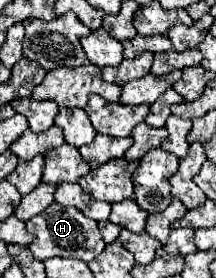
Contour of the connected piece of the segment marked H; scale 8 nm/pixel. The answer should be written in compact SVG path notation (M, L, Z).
M53 202L47 210L33 216L25 224L27 224L27 230L35 236L29 250L41 262L47 258L53 258L53 256L71 256L71 258L79 258L83 262L91 262L105 248L97 222L87 218L85 214L81 214L77 208L65 208L57 202Z

